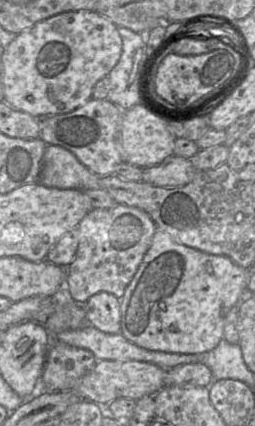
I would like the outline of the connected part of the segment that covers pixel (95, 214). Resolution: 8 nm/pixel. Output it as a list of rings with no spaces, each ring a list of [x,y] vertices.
[[[115,204],[110,208],[93,208],[78,224],[79,244],[67,269],[66,288],[70,297],[84,304],[99,292],[108,292],[120,299],[133,279],[157,229],[143,210]]]

